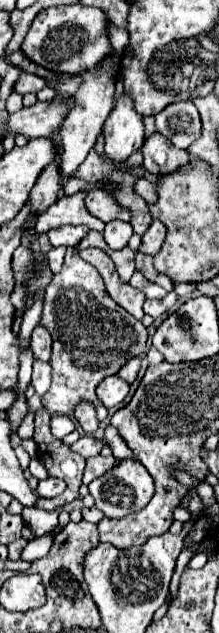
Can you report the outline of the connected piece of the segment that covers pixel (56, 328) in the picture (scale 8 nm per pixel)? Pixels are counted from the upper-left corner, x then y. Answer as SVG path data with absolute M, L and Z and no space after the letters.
M67 248L61 272L55 274L45 288L39 324L53 336L53 354L49 360L53 380L43 396L43 406L51 414L73 416L73 408L87 400L95 406L99 422L103 422L107 408L95 400L95 388L105 376L117 374L123 364L143 354L147 328L109 298L99 272L83 262L75 248Z

